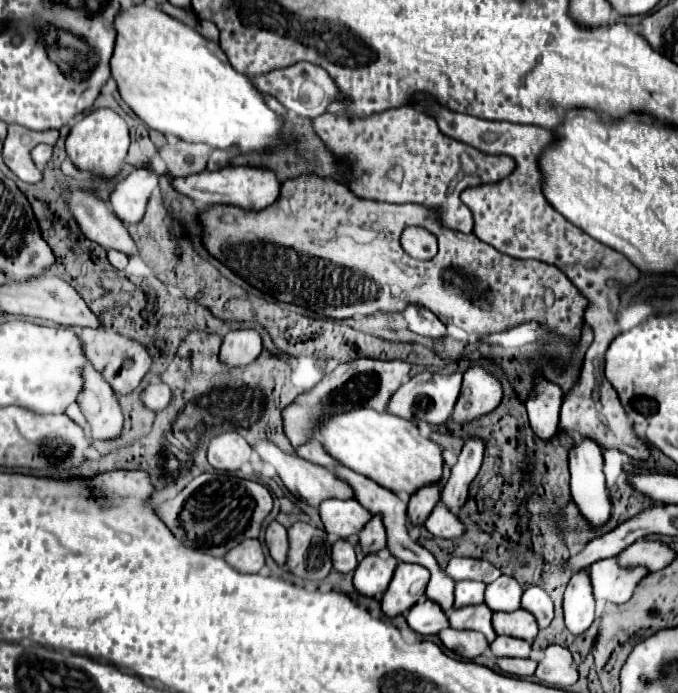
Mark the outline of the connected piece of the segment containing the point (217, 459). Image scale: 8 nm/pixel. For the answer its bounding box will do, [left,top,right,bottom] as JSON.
[208,432,250,470]

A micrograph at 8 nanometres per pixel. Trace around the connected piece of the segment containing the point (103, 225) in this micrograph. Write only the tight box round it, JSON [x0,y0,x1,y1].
[64,192,138,258]

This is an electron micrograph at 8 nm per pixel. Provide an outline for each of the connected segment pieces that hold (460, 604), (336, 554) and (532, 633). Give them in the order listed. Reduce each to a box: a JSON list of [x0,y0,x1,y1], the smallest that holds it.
[[454,580,486,608],[332,540,358,572],[492,610,538,642]]

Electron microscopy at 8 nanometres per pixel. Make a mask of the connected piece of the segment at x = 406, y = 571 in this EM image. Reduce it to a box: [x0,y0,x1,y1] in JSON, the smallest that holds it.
[382,564,430,618]

